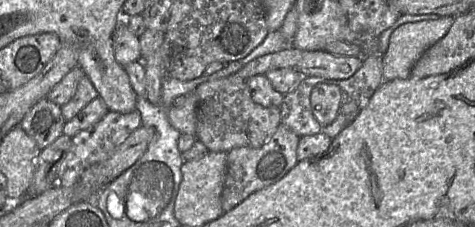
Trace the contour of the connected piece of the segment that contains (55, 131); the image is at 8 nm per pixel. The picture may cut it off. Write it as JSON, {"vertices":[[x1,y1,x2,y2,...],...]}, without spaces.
{"vertices":[[44,97,24,116,20,127,42,150,63,134,64,124,61,107]]}

